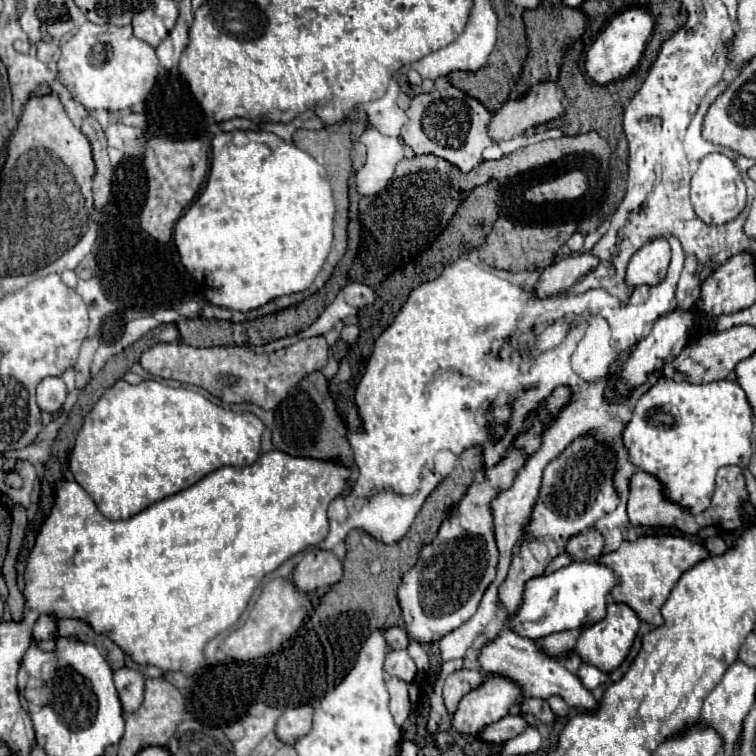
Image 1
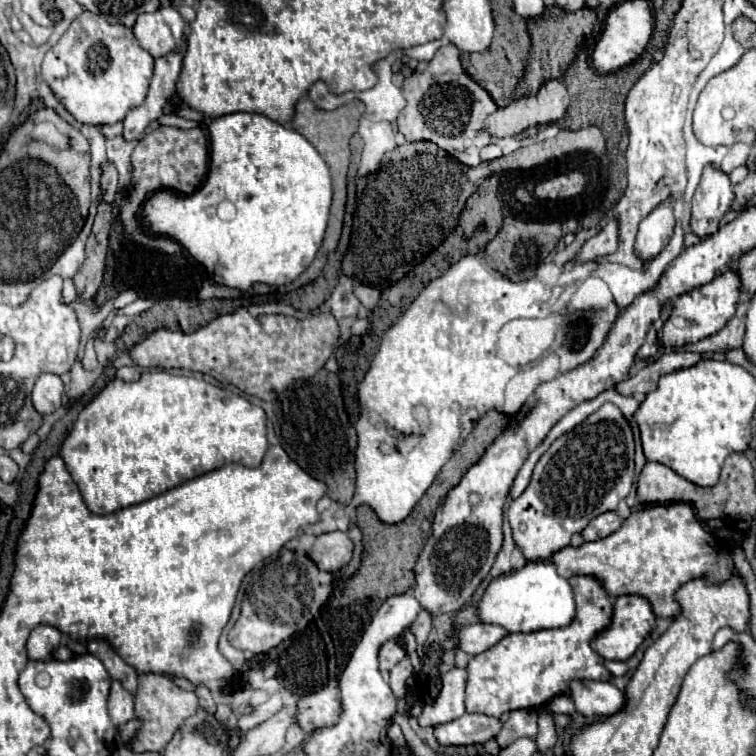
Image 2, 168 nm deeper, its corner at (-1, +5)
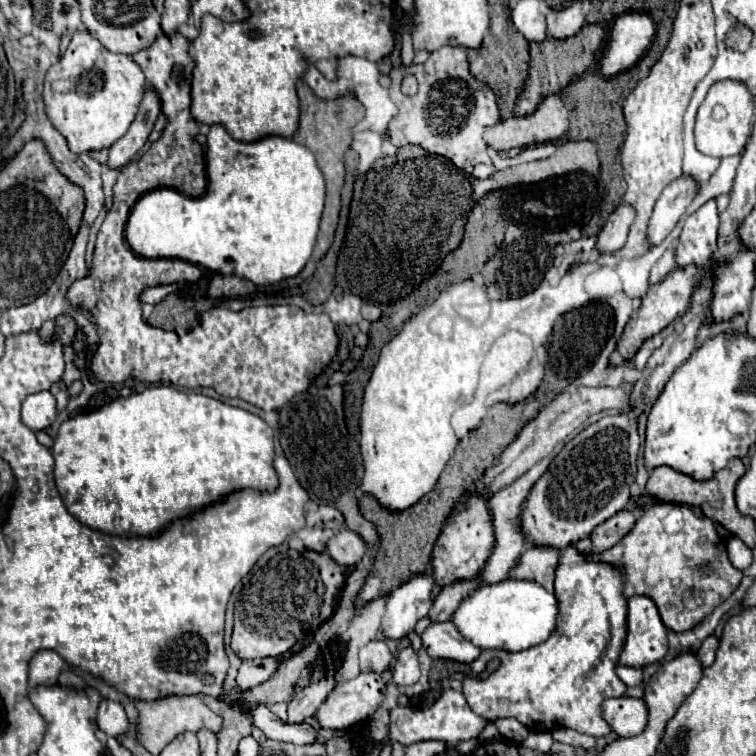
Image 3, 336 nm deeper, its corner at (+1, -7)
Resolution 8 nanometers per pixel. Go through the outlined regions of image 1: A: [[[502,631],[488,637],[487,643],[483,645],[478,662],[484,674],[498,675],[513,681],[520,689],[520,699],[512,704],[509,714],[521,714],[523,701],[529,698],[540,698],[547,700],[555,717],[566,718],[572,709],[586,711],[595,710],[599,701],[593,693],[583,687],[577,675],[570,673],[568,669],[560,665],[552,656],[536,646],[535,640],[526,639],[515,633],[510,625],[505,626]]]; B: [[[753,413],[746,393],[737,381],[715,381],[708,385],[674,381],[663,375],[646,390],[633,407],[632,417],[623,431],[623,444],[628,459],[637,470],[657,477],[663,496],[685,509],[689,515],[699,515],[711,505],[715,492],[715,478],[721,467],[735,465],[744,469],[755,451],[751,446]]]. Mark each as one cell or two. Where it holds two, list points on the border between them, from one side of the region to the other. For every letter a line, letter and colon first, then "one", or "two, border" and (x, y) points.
A: two, border (547, 700), (552, 695), (557, 694), (572, 708)
B: one

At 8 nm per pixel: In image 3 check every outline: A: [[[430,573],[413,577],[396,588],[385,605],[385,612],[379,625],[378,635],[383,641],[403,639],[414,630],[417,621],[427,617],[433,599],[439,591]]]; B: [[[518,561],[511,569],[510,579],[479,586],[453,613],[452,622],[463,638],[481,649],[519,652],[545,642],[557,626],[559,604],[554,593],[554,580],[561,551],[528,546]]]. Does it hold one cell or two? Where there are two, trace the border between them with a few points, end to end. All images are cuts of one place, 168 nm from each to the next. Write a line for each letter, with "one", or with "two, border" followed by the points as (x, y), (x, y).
A: one
B: two, border (510, 578), (533, 579), (553, 593)

